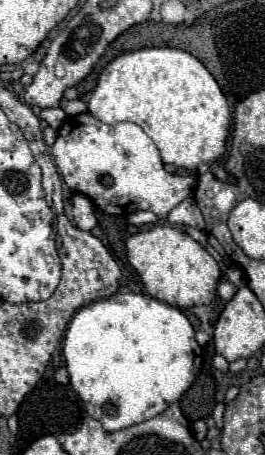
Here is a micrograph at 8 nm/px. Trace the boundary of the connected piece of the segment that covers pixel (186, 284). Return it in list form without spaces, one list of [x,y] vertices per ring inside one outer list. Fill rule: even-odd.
[[[151,227],[133,233],[127,243],[127,259],[139,273],[147,293],[173,307],[187,309],[207,305],[217,297],[217,281],[221,277],[219,263],[205,251],[201,243],[175,227]]]

